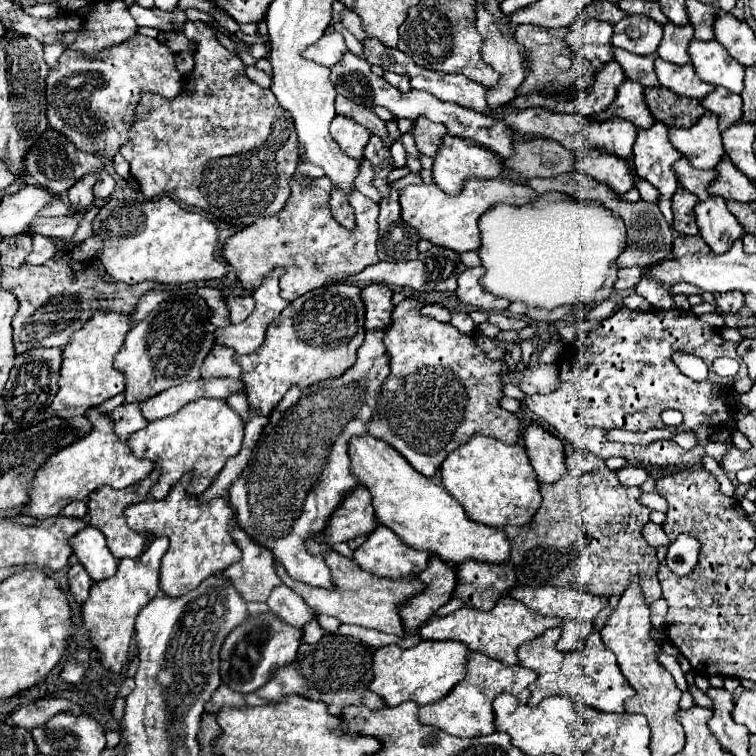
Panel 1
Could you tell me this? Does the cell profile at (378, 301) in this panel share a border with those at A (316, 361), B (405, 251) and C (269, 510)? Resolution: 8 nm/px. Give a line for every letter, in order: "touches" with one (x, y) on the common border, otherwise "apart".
A: touches (365, 308)
B: apart
C: touches (375, 329)

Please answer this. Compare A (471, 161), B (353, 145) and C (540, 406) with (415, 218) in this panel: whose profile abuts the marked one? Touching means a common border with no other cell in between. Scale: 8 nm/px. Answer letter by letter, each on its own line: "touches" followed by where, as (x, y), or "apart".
A: touches (463, 183)
B: apart
C: apart

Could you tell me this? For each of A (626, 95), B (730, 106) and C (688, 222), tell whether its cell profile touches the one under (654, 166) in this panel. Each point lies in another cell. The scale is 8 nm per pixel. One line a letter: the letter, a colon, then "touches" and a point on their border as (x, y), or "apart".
A: touches (647, 128)
B: apart
C: touches (671, 206)

